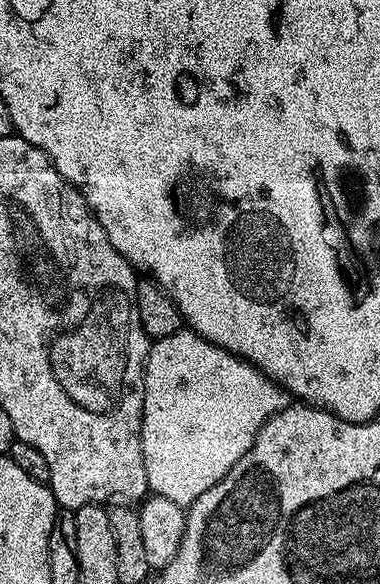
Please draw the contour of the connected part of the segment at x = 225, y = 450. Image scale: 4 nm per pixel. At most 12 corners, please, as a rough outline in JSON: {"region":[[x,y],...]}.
{"region":[[193,331],[142,378],[148,490],[183,507],[288,404]]}

